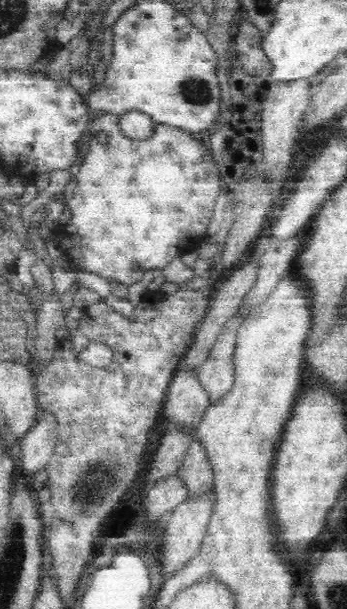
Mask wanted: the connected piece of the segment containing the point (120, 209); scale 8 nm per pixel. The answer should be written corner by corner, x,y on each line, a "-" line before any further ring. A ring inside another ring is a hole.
110,113
95,114
89,124
88,137
90,152
80,165
78,184
68,203
72,216
67,221
68,238
63,250
70,261
80,264
85,271
106,279
117,278
130,285
139,281
145,271
168,267
192,246
192,240
198,240
198,244
206,240
206,230
223,181
212,154
198,138
182,128
161,123
153,124
153,132
148,137
132,138
122,131
122,118
-
100,134
106,138
100,140

